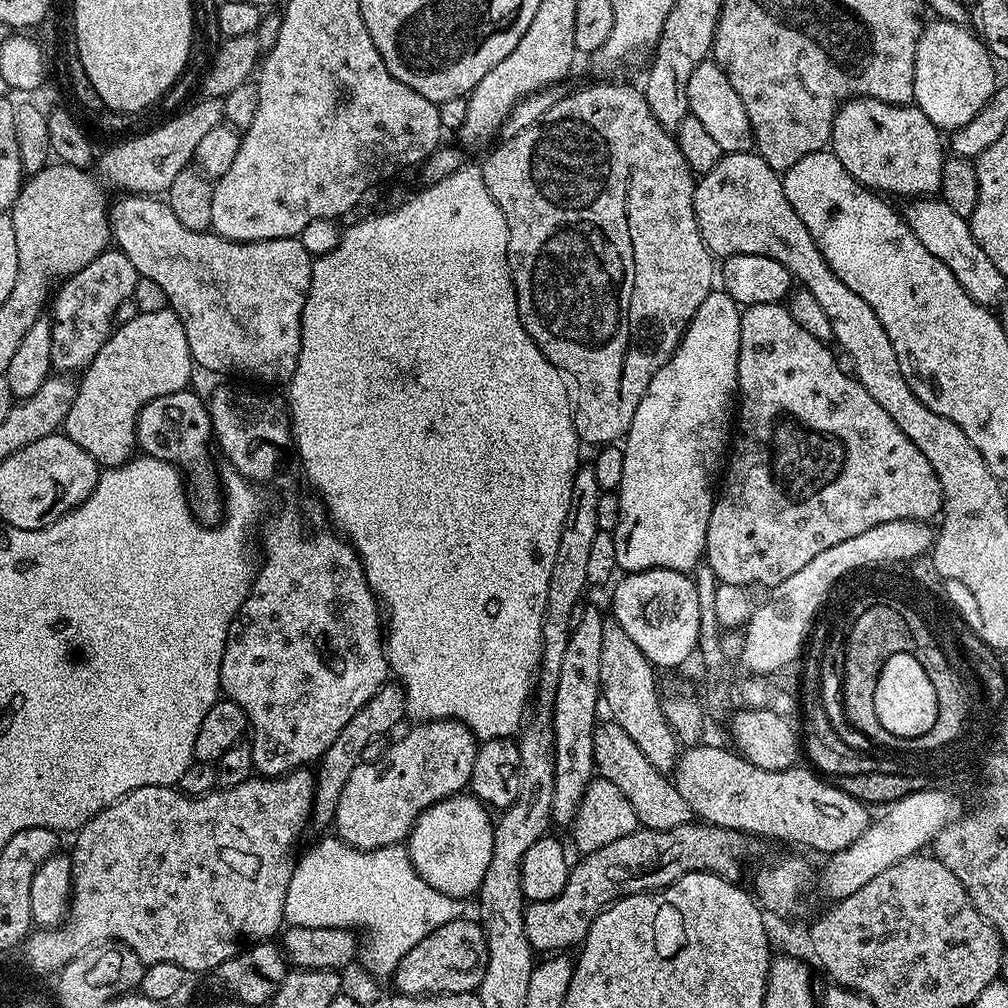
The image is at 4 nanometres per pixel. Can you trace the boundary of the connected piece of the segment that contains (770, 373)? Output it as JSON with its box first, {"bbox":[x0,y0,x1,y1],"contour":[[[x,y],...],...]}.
{"bbox":[706,303,942,586],"contour":[[[783,303],[750,304],[740,313],[740,345],[738,346],[738,419],[734,424],[734,439],[730,444],[730,455],[726,460],[726,471],[718,488],[718,495],[712,501],[712,513],[706,530],[706,564],[714,570],[717,581],[722,584],[768,584],[775,586],[786,582],[790,574],[802,570],[806,562],[811,562],[822,550],[830,550],[830,546],[838,546],[838,542],[846,542],[846,538],[855,538],[865,530],[870,530],[882,522],[898,522],[899,520],[931,521],[942,512],[940,483],[926,462],[926,454],[898,430],[894,418],[866,394],[866,390],[856,381],[855,375],[840,369],[838,361],[832,357],[829,345],[825,341],[814,338],[814,334],[802,330],[794,318],[790,318],[787,307]]]}

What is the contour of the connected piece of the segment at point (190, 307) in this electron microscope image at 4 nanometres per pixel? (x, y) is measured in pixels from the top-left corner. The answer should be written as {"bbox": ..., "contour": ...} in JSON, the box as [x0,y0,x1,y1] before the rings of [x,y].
{"bbox":[110,194,314,385],"contour":[[[124,194],[120,198],[110,208],[115,247],[134,262],[137,277],[145,276],[158,282],[162,294],[166,294],[168,307],[180,315],[186,342],[190,342],[193,365],[208,372],[241,372],[244,376],[257,376],[268,384],[287,385],[302,350],[302,310],[312,281],[314,256],[304,249],[303,239],[227,240],[211,230],[186,230],[167,202],[155,195]]]}

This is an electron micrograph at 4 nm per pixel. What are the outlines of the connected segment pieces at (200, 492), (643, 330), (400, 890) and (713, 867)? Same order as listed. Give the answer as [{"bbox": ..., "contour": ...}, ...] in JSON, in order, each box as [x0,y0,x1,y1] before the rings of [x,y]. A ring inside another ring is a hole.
[{"bbox":[136,390,224,526],"contour":[[[192,390],[154,398],[136,419],[136,443],[143,455],[175,464],[186,477],[188,505],[197,520],[209,526],[219,525],[224,515],[222,480],[218,468],[216,472],[212,465],[214,437],[208,405],[203,399],[199,400]]]},{"bbox":[482,84,714,446],"contour":[[[592,84],[589,88],[580,88],[577,92],[570,93],[569,96],[568,93],[561,95],[556,105],[544,115],[543,120],[526,130],[522,130],[522,134],[514,134],[514,138],[500,140],[497,145],[497,148],[482,161],[482,167],[484,169],[486,190],[490,190],[494,202],[498,202],[502,214],[506,218],[506,226],[508,227],[508,265],[512,271],[512,281],[514,282],[518,314],[522,318],[522,326],[526,330],[526,334],[530,334],[530,338],[536,343],[538,350],[542,350],[545,358],[556,368],[559,368],[565,377],[570,378],[571,383],[574,385],[572,421],[574,422],[576,437],[579,438],[581,445],[596,444],[595,446],[603,446],[623,441],[630,430],[630,422],[634,422],[634,410],[638,410],[638,402],[642,402],[642,398],[648,393],[648,387],[654,378],[654,374],[658,374],[658,370],[662,370],[662,366],[666,366],[668,359],[676,353],[676,347],[679,346],[680,340],[688,328],[688,322],[692,319],[692,315],[698,310],[698,306],[702,306],[702,302],[706,302],[706,298],[714,290],[714,264],[712,268],[714,257],[708,251],[708,247],[702,242],[702,234],[698,230],[698,222],[694,214],[694,190],[696,189],[697,177],[690,170],[686,158],[682,158],[682,150],[678,150],[675,135],[669,129],[663,128],[658,122],[658,118],[654,118],[654,114],[650,112],[650,106],[646,102],[643,91],[639,87],[631,88],[628,84]]]},{"bbox":[284,838,461,977],"contour":[[[331,838],[332,840],[320,840],[308,853],[301,855],[296,861],[296,869],[290,878],[290,890],[286,890],[286,906],[284,907],[284,919],[291,926],[318,926],[319,928],[351,928],[359,930],[361,933],[369,932],[369,936],[362,940],[362,960],[364,956],[364,968],[372,976],[388,976],[391,977],[396,971],[398,962],[402,962],[404,953],[407,949],[418,946],[418,942],[422,942],[422,938],[426,938],[434,930],[438,930],[438,926],[446,926],[446,922],[461,919],[460,912],[461,901],[455,896],[447,896],[438,890],[434,890],[434,886],[430,886],[430,882],[426,882],[416,872],[416,867],[407,859],[401,860],[376,860],[378,858],[376,852],[364,852],[361,848],[351,848],[339,838]]]},{"bbox":[524,822,761,954],"contour":[[[703,822],[674,826],[674,830],[650,830],[641,827],[635,832],[626,834],[626,838],[617,838],[614,842],[610,842],[610,846],[602,846],[602,850],[581,855],[580,861],[577,864],[575,861],[569,867],[566,886],[562,886],[562,894],[558,894],[558,898],[531,901],[524,910],[526,938],[533,953],[536,954],[556,954],[561,950],[568,950],[571,944],[579,946],[583,944],[594,918],[598,918],[598,914],[605,912],[613,902],[623,896],[636,896],[639,892],[654,892],[666,888],[691,872],[709,872],[721,876],[724,880],[739,881],[744,863],[751,856],[759,854],[760,844],[761,841],[757,837],[750,836],[747,832],[719,828]]]}]

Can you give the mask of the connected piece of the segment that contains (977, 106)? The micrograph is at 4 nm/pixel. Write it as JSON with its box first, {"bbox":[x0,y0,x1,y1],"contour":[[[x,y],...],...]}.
{"bbox":[914,18,998,130],"contour":[[[932,18],[925,23],[918,38],[914,62],[914,104],[941,130],[966,126],[966,122],[986,106],[998,87],[997,65],[992,53],[979,35],[967,28],[964,24]]]}

